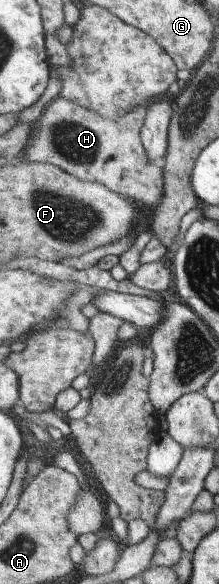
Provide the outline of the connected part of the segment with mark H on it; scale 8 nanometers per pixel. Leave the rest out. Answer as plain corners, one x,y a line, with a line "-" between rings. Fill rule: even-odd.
65,97
56,98
46,106
36,121
34,130
37,131
34,132
25,150
25,159
60,166
69,174
84,181
104,184
130,200
139,200
139,202
142,200
148,207
156,207
164,195
164,167
148,159
148,152
142,141
141,131
147,111
147,106
141,105
134,111
125,113
121,118
110,119
97,111
81,106
74,100

